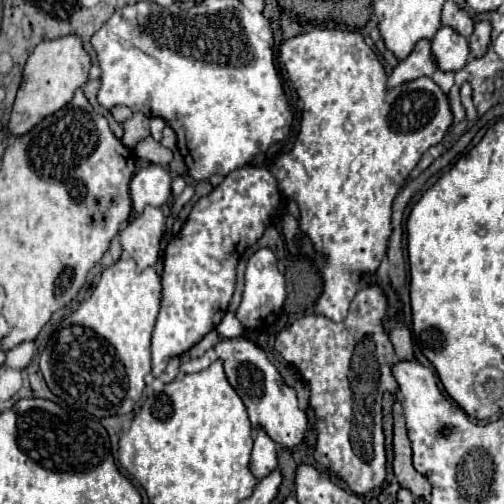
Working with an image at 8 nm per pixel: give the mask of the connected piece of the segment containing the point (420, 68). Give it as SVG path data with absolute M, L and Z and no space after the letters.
M421 40L415 44L415 50L405 60L401 60L399 66L393 70L387 86L393 88L421 76L433 76L435 70L437 70L437 62L431 54L431 40Z

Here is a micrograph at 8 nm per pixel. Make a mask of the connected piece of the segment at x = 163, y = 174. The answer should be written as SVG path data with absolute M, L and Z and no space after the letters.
M149 164L139 170L131 180L131 200L137 214L145 206L163 206L171 200L171 174L157 164Z

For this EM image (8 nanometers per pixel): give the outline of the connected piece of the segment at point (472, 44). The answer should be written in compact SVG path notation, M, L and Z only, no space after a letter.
M481 20L481 22L475 24L475 32L469 38L469 48L479 58L479 56L483 56L487 52L489 44L491 44L491 22Z

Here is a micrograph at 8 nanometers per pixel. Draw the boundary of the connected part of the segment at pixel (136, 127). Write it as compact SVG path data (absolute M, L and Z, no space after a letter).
M135 112L129 120L123 122L123 128L125 128L123 144L127 148L133 148L139 140L143 140L145 136L151 134L151 130L149 130L149 118L143 112Z

